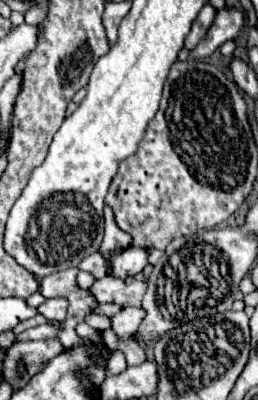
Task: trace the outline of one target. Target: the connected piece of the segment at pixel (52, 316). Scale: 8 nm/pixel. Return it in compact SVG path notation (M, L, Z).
M57 298L45 300L45 302L39 306L39 314L45 316L47 320L57 320L57 322L61 322L61 320L65 318L65 314L67 314L67 304L65 304L65 300L57 300Z

